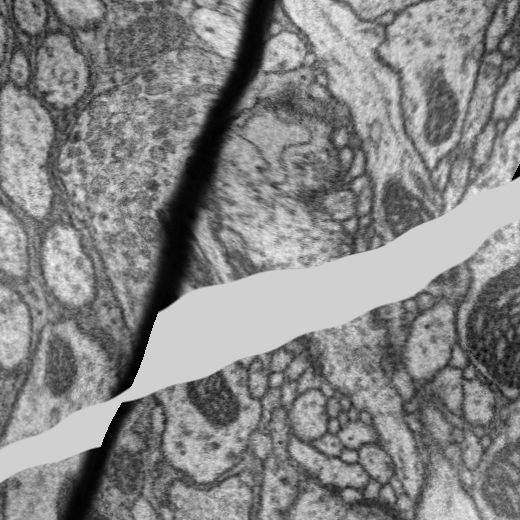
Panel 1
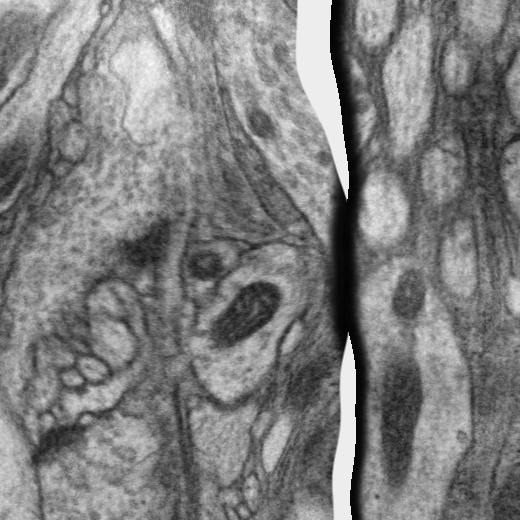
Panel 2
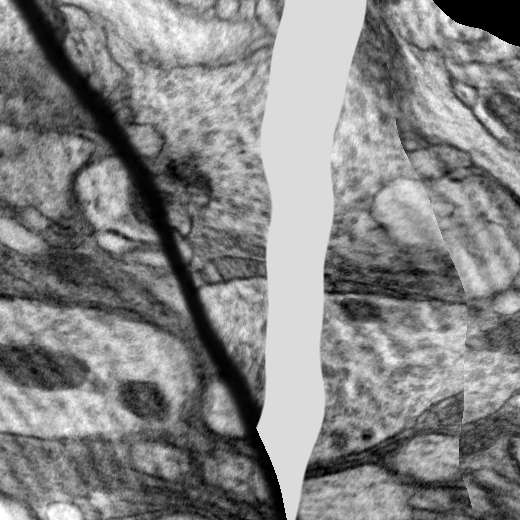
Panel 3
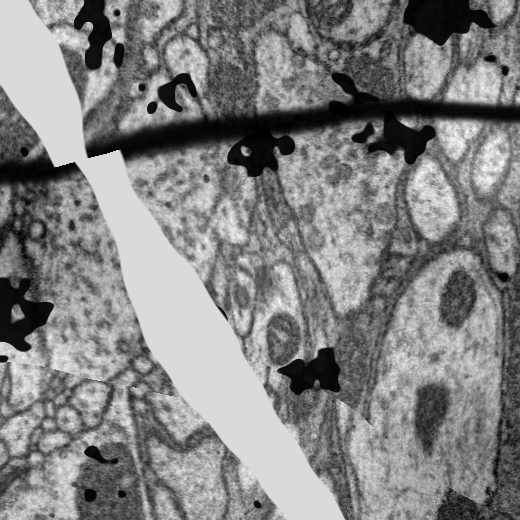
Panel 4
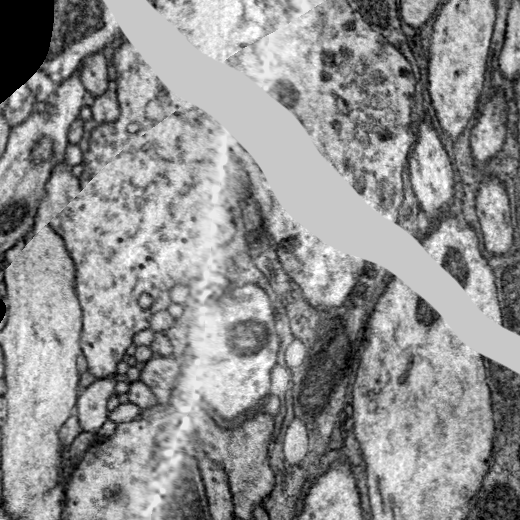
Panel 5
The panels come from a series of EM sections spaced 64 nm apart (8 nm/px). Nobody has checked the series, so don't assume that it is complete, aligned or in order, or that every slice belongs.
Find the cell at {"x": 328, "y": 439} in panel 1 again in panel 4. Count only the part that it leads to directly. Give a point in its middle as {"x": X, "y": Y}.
{"x": 66, "y": 418}

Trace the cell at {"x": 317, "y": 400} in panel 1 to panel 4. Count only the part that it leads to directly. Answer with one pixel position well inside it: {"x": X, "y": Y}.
{"x": 89, "y": 398}

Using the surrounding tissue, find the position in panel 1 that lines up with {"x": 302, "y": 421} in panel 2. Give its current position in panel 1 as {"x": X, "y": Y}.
{"x": 120, "y": 502}

